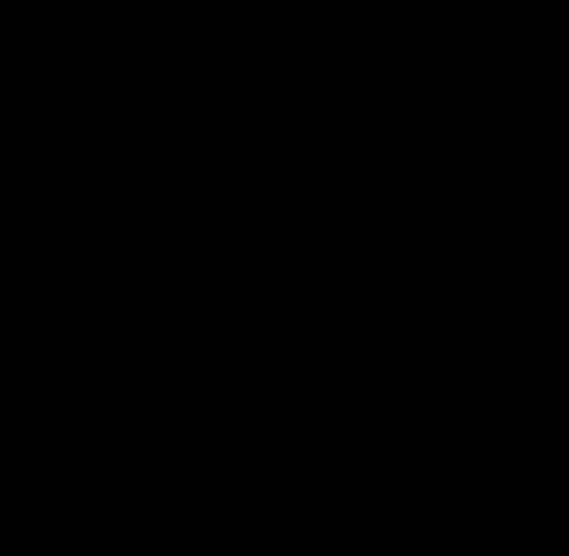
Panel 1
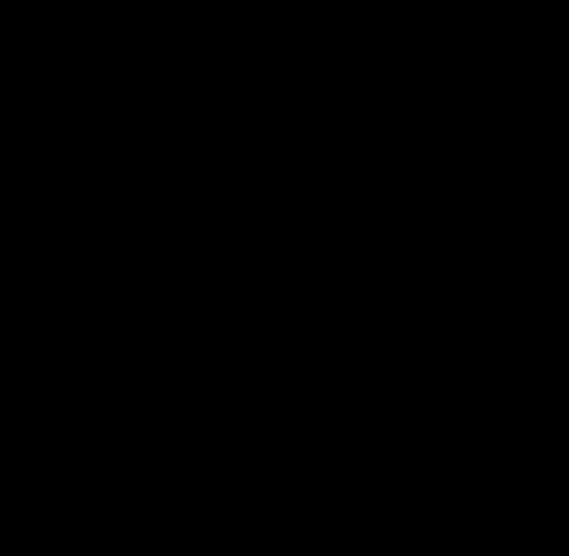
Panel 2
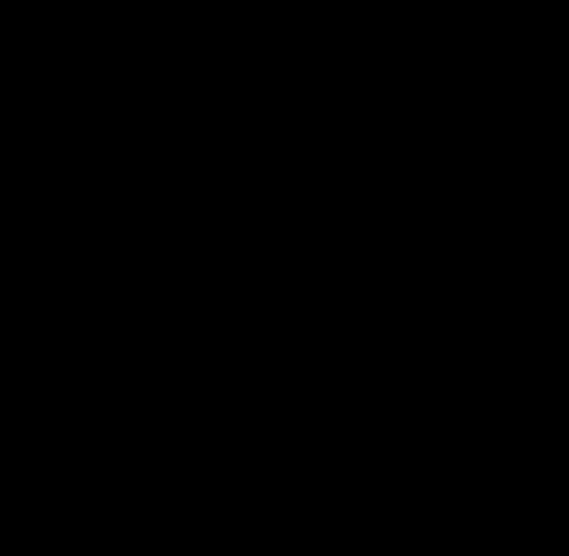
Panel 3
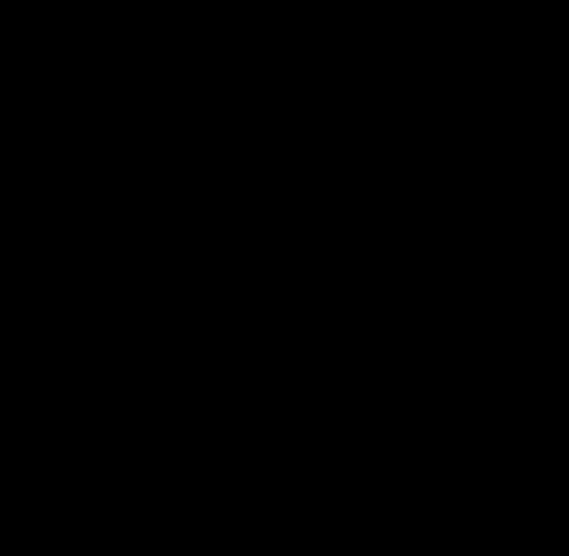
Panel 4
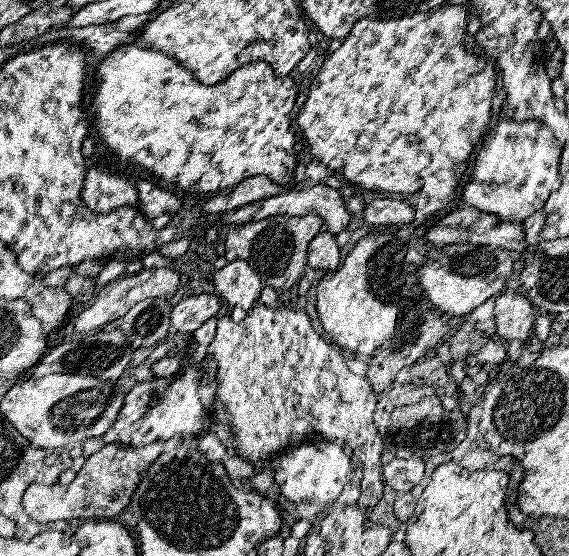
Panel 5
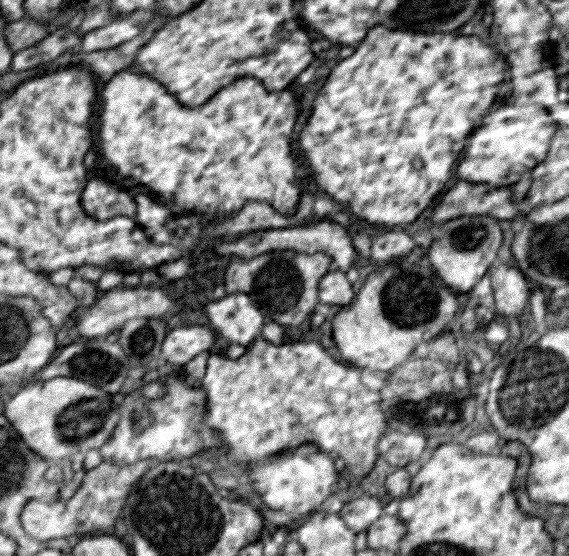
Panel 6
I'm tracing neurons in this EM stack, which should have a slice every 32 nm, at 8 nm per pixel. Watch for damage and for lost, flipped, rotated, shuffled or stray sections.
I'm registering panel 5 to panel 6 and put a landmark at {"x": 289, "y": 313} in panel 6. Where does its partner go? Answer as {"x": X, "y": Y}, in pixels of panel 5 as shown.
{"x": 281, "y": 276}

